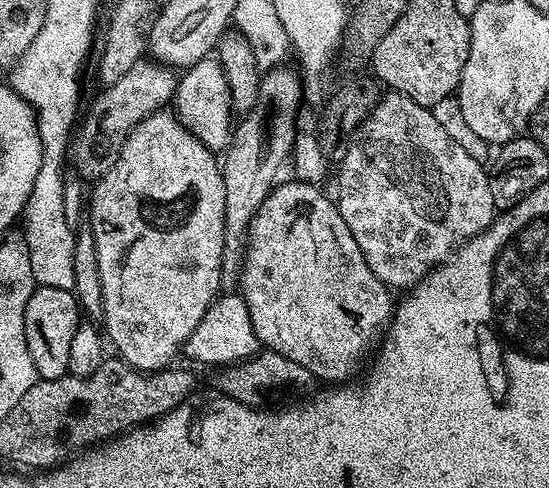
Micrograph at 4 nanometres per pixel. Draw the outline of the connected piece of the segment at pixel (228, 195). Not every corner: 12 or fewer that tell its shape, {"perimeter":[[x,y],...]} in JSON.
{"perimeter":[[278,66],[221,161],[224,218],[252,217],[296,144],[304,80]]}

